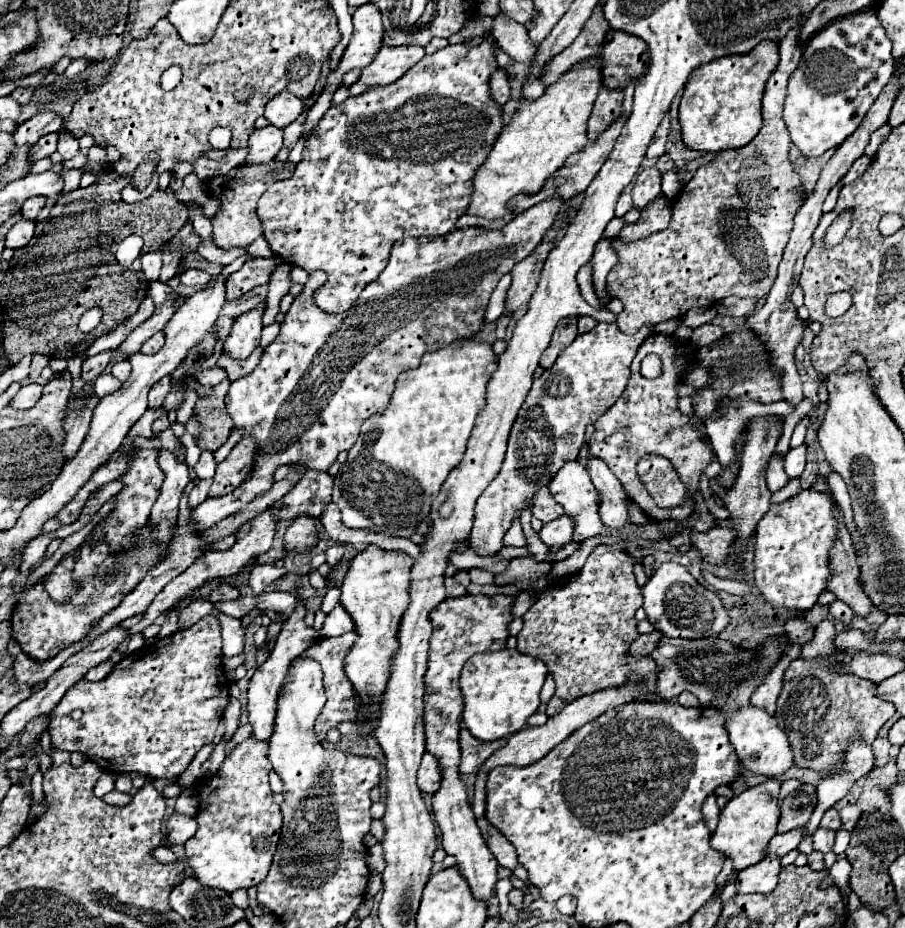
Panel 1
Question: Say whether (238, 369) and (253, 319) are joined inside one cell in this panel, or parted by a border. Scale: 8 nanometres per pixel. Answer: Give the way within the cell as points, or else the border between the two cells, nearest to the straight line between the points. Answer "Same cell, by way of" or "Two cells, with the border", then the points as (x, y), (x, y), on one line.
Two cells, with the border (223, 351), (227, 354), (227, 357), (239, 361), (244, 361), (247, 360), (250, 357), (250, 354), (253, 354), (253, 351), (260, 345)

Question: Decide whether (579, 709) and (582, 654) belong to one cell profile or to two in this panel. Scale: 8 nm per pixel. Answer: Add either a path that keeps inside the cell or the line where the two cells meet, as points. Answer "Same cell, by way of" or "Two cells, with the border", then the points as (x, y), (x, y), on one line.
Two cells, with the border (549, 717), (559, 714), (576, 698), (587, 696), (600, 690), (638, 684)

